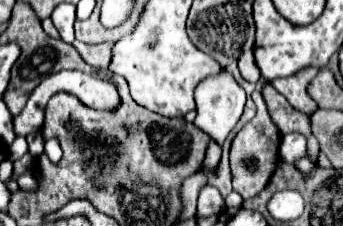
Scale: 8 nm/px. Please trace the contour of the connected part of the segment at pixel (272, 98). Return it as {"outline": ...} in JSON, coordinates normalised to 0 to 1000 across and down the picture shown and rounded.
{"outline":[[[770,367],[770,447],[776,447],[776,473],[781,473],[781,500],[787,500],[787,527],[799,535],[799,553],[810,562],[816,597],[834,597],[834,588],[875,588],[892,606],[892,633],[898,633],[898,695],[904,712],[921,712],[921,650],[927,633],[915,624],[915,597],[904,580],[904,527],[863,491],[828,420],[816,420],[787,367]]]}

